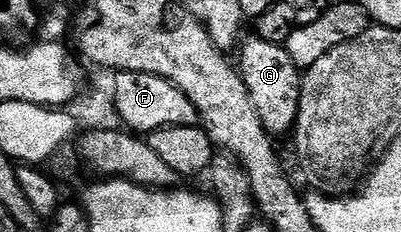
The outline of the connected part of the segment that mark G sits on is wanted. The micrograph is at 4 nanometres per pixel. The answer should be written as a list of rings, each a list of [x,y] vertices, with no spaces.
[[[250,36],[244,42],[245,39],[239,46],[239,51],[241,50],[239,69],[243,84],[247,84],[251,104],[255,104],[255,112],[259,116],[259,121],[263,123],[263,128],[270,136],[288,135],[297,125],[302,71],[295,64],[295,60],[291,60],[284,46],[276,46],[256,36]]]

